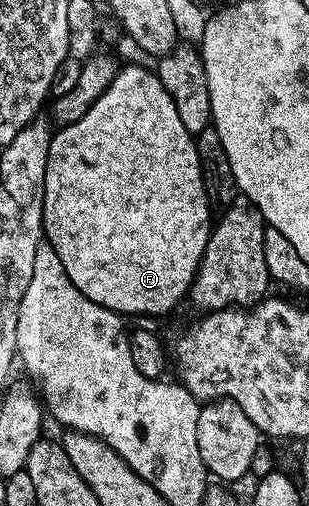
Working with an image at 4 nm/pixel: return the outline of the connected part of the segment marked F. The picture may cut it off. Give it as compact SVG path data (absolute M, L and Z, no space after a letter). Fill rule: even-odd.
M121 66L112 84L93 101L90 109L86 109L86 113L78 117L74 125L59 128L52 136L44 182L44 239L57 253L58 261L62 261L70 281L74 281L74 285L82 294L90 297L90 301L116 312L121 317L138 315L164 317L167 311L172 311L179 305L183 295L185 298L191 292L192 282L202 253L208 244L208 238L212 235L213 226L214 212L208 204L208 190L204 184L204 170L198 157L196 141L186 129L186 125L182 125L182 120L178 117L178 108L174 106L170 93L166 93L155 70Z

